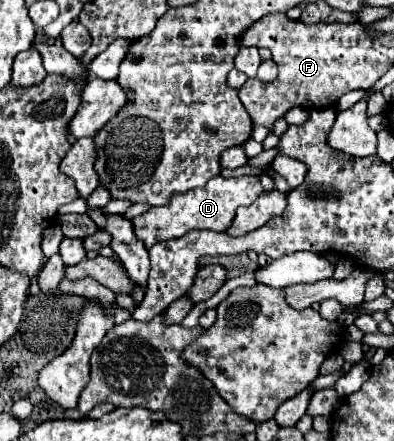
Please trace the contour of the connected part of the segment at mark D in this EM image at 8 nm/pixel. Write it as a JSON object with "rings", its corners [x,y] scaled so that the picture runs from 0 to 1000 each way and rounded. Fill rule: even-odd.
{"rings":[[[612,399],[612,404],[536,404],[520,426],[480,431],[480,440],[449,440],[429,467],[409,467],[398,476],[373,476],[358,490],[338,494],[338,526],[348,544],[368,553],[378,567],[393,549],[424,549],[470,535],[485,522],[541,522],[541,526],[571,526],[591,494],[596,476],[607,467],[637,463],[657,440],[668,435],[668,422],[657,417],[657,399]]]}

